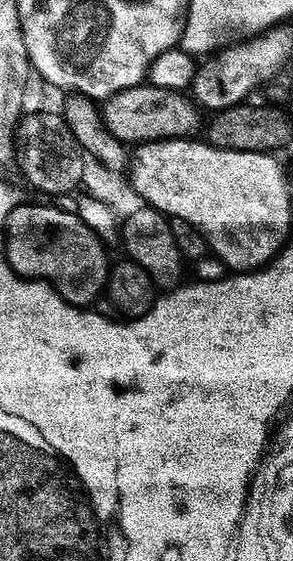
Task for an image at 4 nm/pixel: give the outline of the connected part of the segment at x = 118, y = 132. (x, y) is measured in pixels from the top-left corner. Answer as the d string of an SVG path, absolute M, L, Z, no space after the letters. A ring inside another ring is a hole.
M142 84L121 90L104 99L100 107L102 121L106 128L120 142L126 144L144 144L146 142L164 142L166 138L188 138L197 126L198 107L192 97L180 90L168 90L158 86Z

